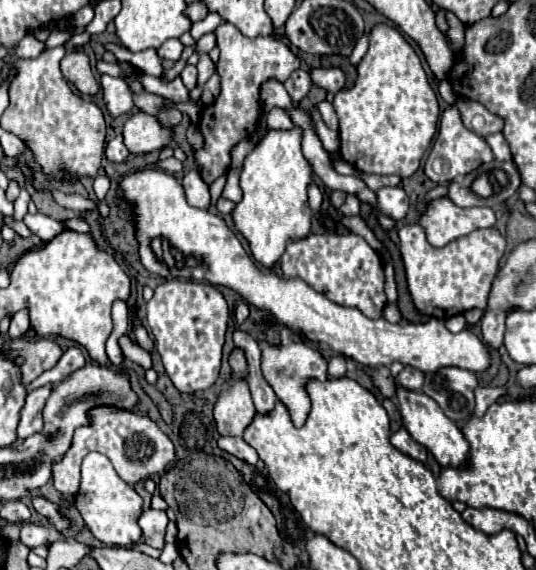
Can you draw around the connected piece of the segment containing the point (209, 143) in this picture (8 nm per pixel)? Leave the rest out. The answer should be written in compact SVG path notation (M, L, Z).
M223 22L215 30L215 36L217 36L217 46L221 50L217 62L217 72L221 76L221 94L213 104L203 106L199 120L203 146L191 150L195 166L199 168L199 174L203 182L207 182L207 186L211 186L219 176L227 172L231 162L229 154L233 146L255 132L261 118L261 104L259 104L261 84L267 80L285 82L289 74L301 66L297 54L293 54L293 50L275 36L247 38L229 22Z

